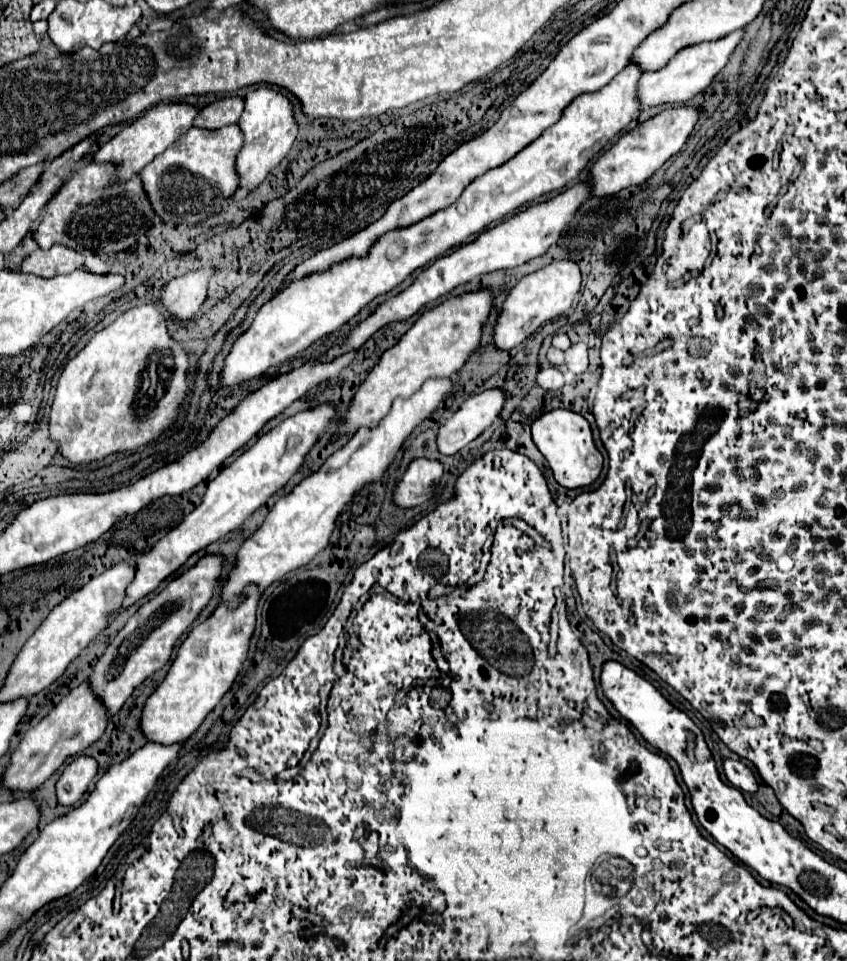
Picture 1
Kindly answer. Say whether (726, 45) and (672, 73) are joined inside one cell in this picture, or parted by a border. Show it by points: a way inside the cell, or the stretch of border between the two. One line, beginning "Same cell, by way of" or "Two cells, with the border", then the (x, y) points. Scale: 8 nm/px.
Same cell, by way of (711, 57)

